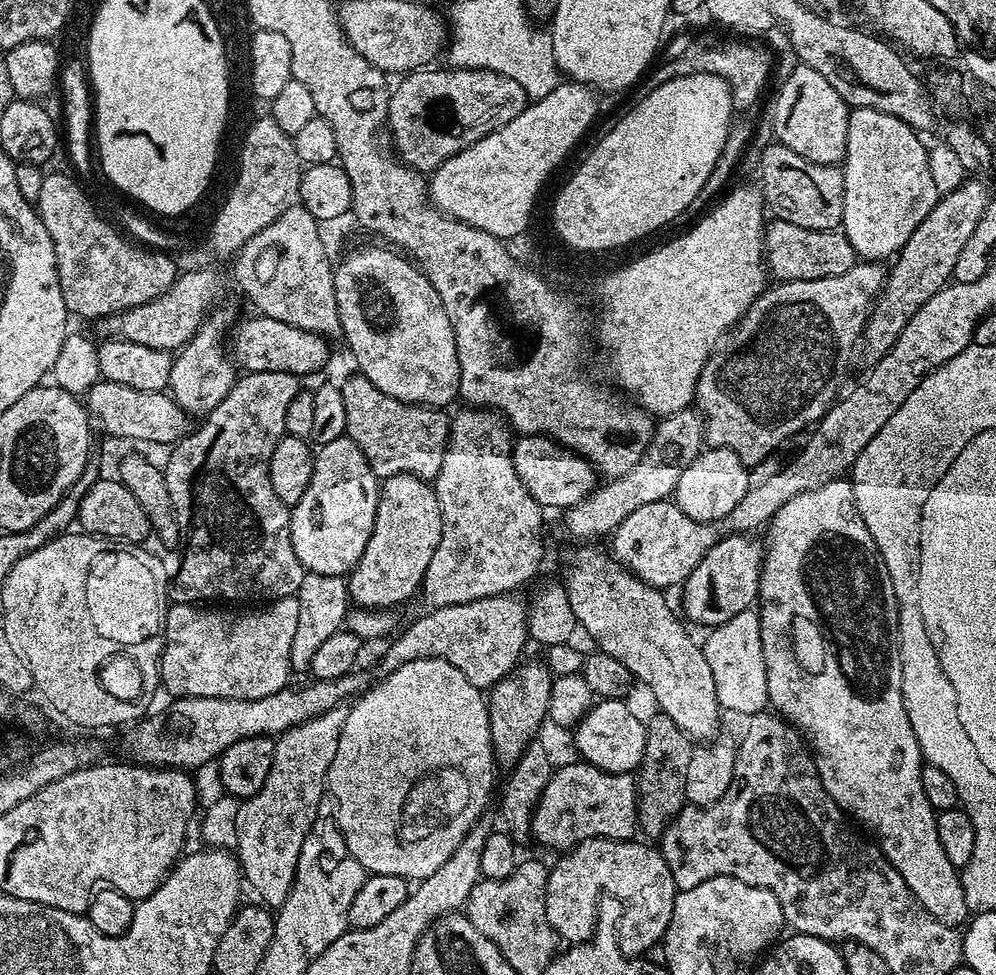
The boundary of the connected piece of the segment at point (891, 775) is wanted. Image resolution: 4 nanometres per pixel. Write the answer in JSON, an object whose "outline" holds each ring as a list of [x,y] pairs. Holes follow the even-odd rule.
{"outline":[[[848,478],[831,480],[822,486],[811,488],[809,492],[803,492],[790,498],[777,512],[773,513],[771,520],[768,521],[766,525],[768,544],[766,540],[764,562],[760,565],[760,593],[758,595],[760,641],[762,642],[762,654],[766,668],[766,682],[768,683],[766,697],[768,696],[769,702],[773,704],[771,707],[789,724],[799,729],[805,741],[810,745],[815,756],[816,769],[822,778],[822,786],[826,786],[826,794],[830,794],[830,798],[834,798],[836,805],[857,825],[865,824],[876,835],[874,837],[875,843],[882,855],[892,863],[894,870],[898,870],[898,874],[902,874],[915,903],[917,900],[924,907],[921,909],[927,915],[934,917],[938,922],[942,922],[947,928],[959,929],[970,916],[970,909],[964,893],[964,881],[961,873],[952,867],[950,858],[938,838],[938,826],[936,825],[938,813],[935,808],[930,806],[930,802],[926,802],[926,793],[922,791],[922,774],[920,773],[922,757],[918,738],[914,738],[910,718],[904,709],[904,699],[899,687],[896,687],[898,671],[901,668],[897,598],[894,594],[889,571],[886,569],[885,560],[882,558],[877,544],[866,546],[866,542],[852,538],[852,536],[856,536],[856,532],[860,532],[860,536],[864,536],[864,527],[866,527],[866,522],[862,522],[862,518],[858,514],[858,506],[854,502],[852,481]],[[824,648],[828,648],[828,652],[832,652],[832,660],[836,660],[836,668],[824,668]]]}

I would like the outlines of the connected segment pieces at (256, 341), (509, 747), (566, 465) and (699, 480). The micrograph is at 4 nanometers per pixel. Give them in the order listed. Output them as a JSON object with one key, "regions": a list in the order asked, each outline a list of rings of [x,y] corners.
{"regions":[[[[253,316],[239,321],[230,334],[230,354],[237,365],[247,373],[258,376],[282,374],[282,376],[307,377],[307,372],[316,372],[328,360],[329,341],[316,332],[307,332],[286,322],[278,322],[269,316]]],[[[525,659],[492,685],[487,697],[492,755],[495,763],[499,767],[501,764],[504,770],[511,769],[512,765],[520,761],[520,756],[533,743],[532,735],[549,719],[548,707],[553,679],[552,670],[547,663],[540,661],[539,664],[536,660]]],[[[520,436],[512,445],[514,470],[541,509],[567,510],[592,495],[598,487],[598,473],[583,456],[569,452],[550,436]]],[[[713,447],[705,449],[682,472],[682,476],[679,478],[676,489],[673,492],[674,503],[679,506],[687,517],[694,518],[695,521],[717,523],[723,517],[729,516],[737,508],[738,502],[747,494],[752,484],[748,472],[747,465],[744,465],[733,451]]]]}

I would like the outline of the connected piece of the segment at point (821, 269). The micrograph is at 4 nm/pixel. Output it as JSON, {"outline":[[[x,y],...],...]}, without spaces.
{"outline":[[[773,219],[765,227],[766,268],[780,280],[812,280],[834,278],[858,263],[856,251],[840,230],[806,230],[794,222]]]}

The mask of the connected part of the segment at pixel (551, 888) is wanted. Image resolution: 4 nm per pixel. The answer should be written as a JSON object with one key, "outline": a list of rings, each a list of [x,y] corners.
{"outline":[[[595,836],[592,840],[584,840],[575,848],[565,851],[564,856],[555,865],[551,865],[546,886],[546,918],[565,945],[582,944],[589,940],[596,928],[598,901],[602,895],[611,894],[622,898],[624,915],[622,917],[622,951],[625,956],[639,957],[647,948],[652,948],[664,939],[664,931],[672,917],[674,898],[678,891],[674,878],[670,874],[670,866],[666,866],[664,855],[659,847],[639,844],[639,839],[608,840],[604,836]]]}

